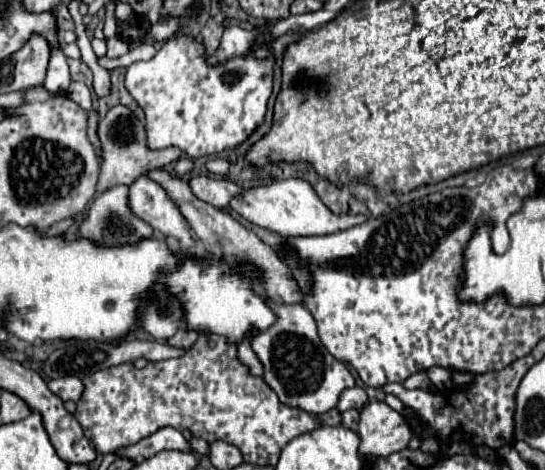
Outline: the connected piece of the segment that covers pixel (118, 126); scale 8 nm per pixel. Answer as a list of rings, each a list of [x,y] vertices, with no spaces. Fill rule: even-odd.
[[[116,105],[108,109],[108,113],[98,121],[98,139],[102,147],[102,157],[100,157],[100,177],[98,177],[98,191],[106,191],[114,185],[132,185],[136,179],[148,175],[156,167],[164,167],[172,161],[178,161],[182,155],[180,149],[170,147],[164,151],[150,151],[146,147],[146,133],[144,131],[132,131],[130,133],[130,123],[142,123],[126,105]]]

